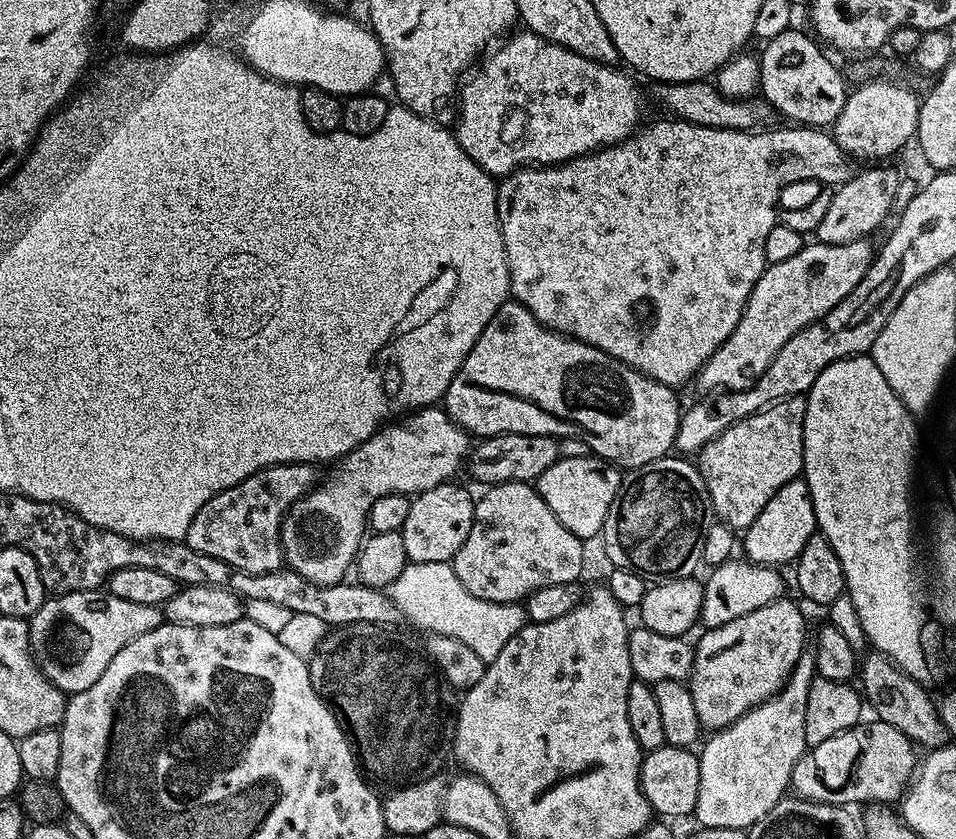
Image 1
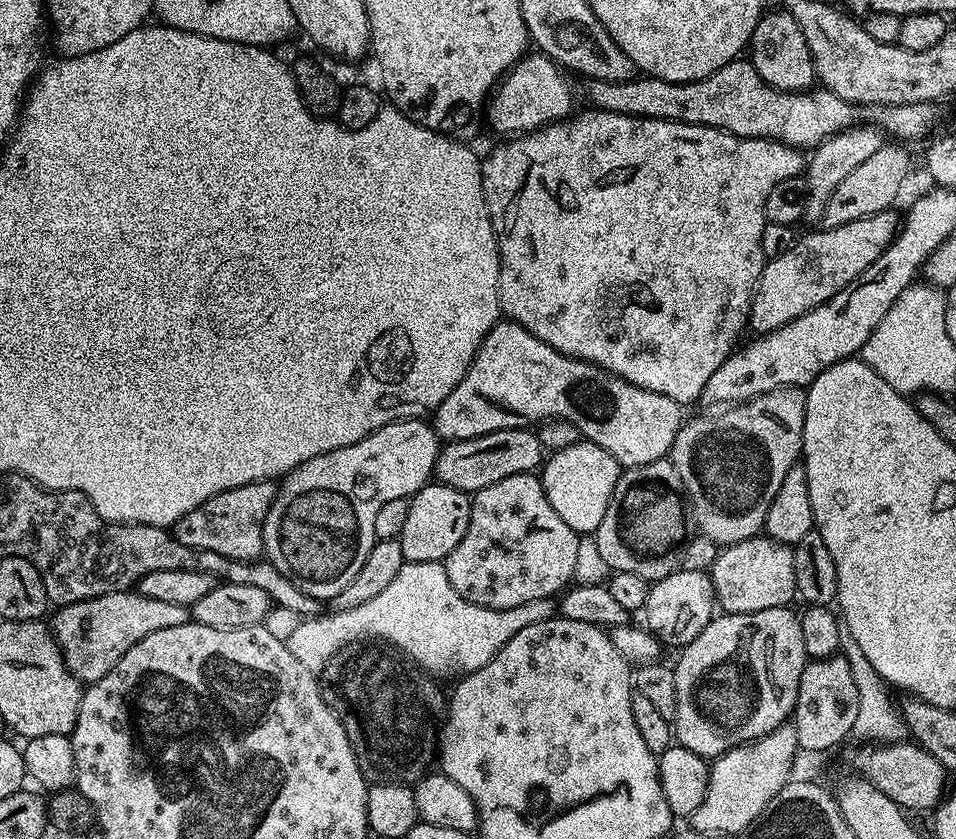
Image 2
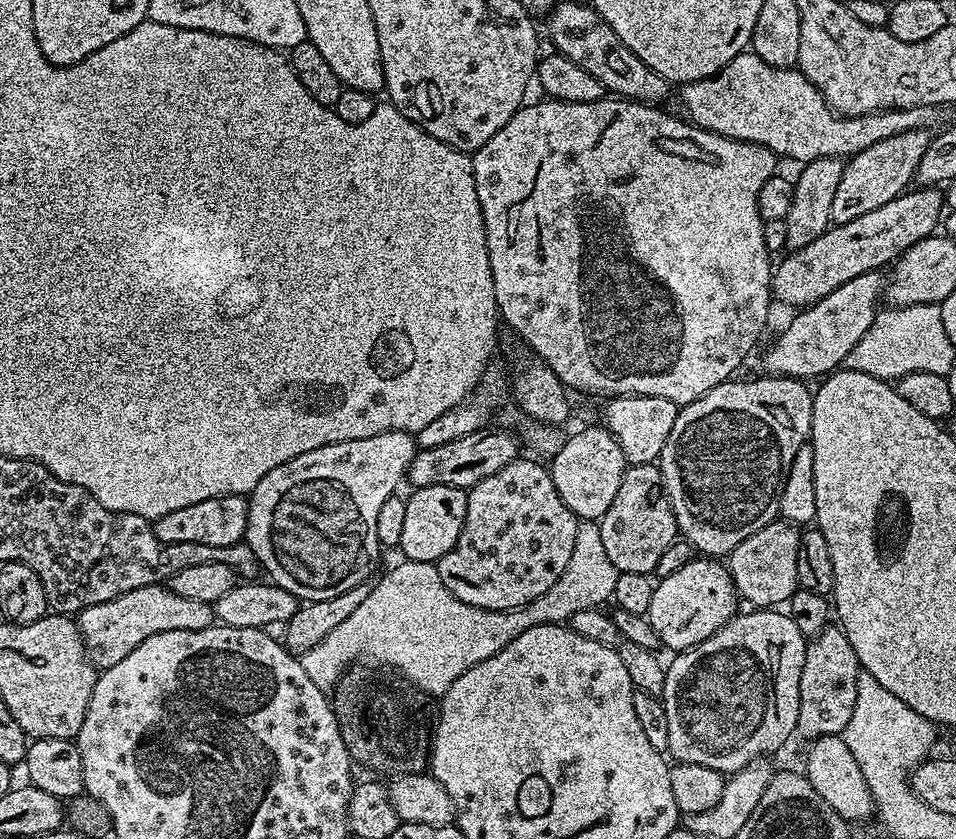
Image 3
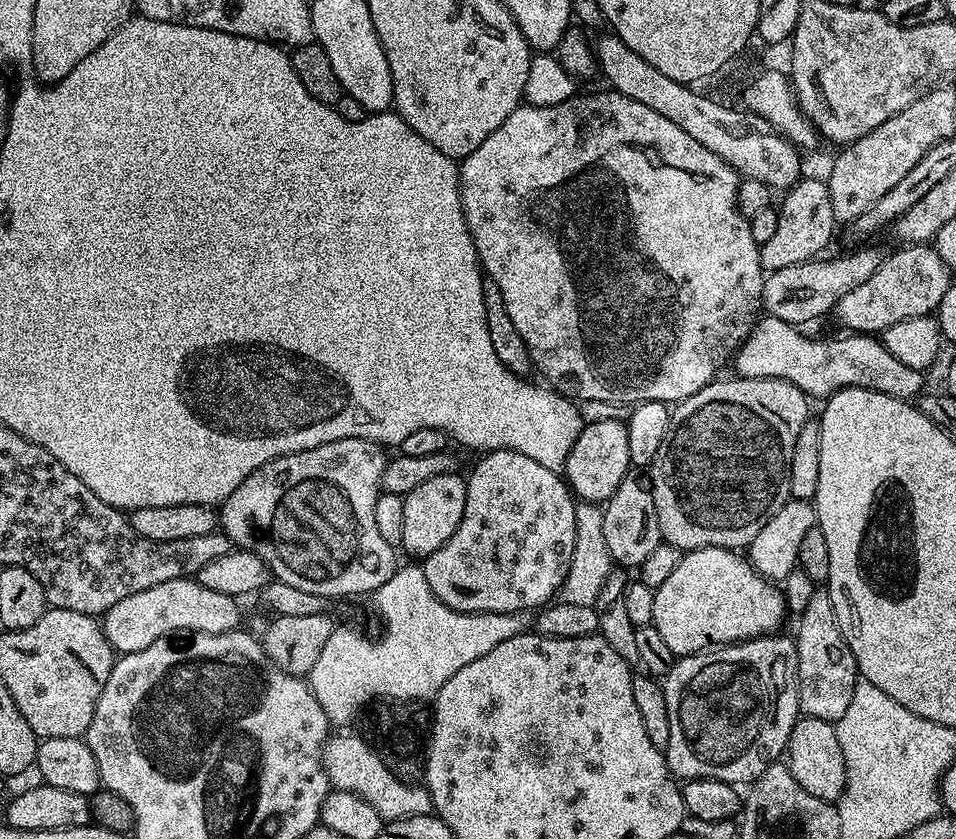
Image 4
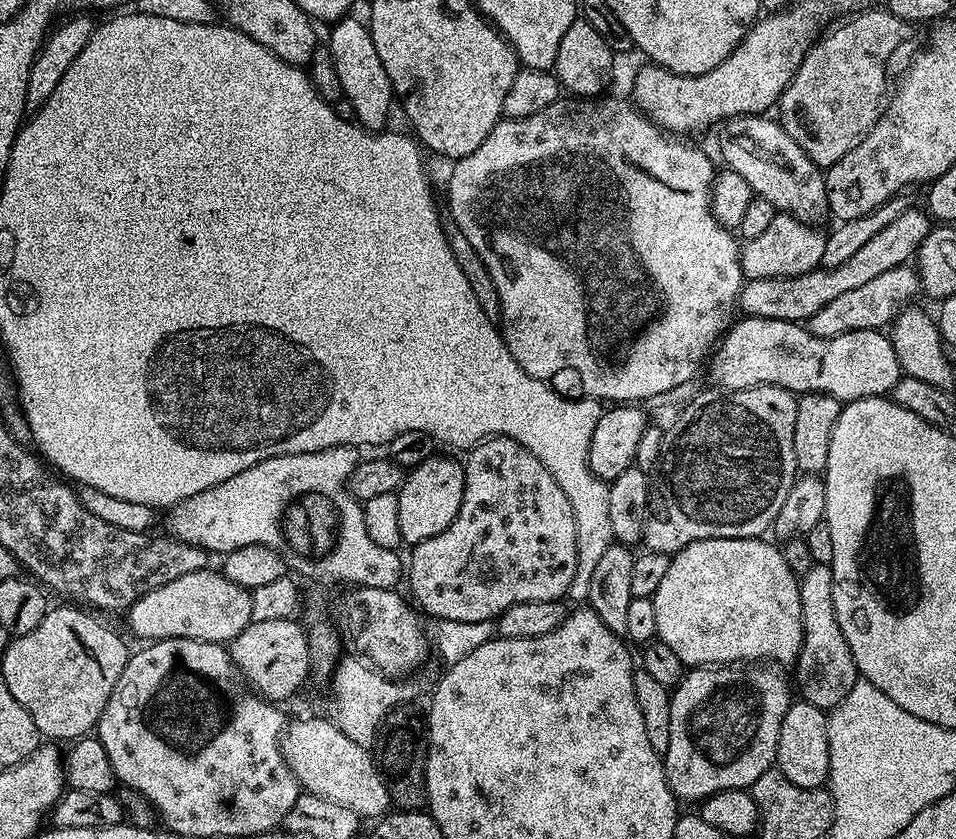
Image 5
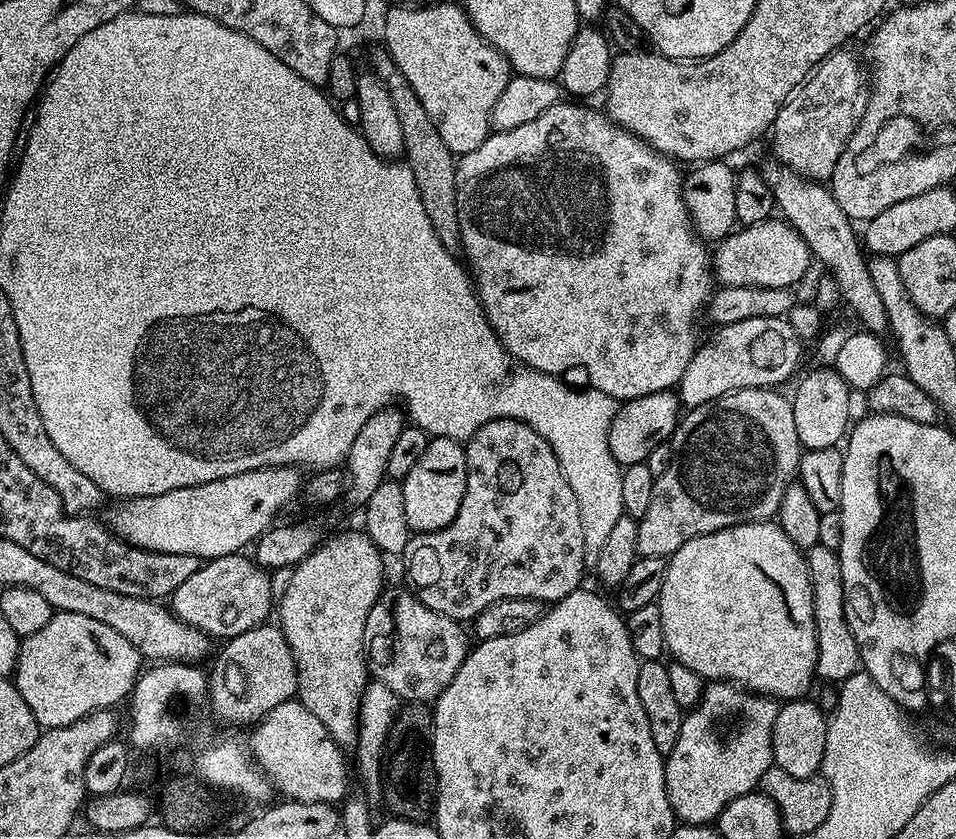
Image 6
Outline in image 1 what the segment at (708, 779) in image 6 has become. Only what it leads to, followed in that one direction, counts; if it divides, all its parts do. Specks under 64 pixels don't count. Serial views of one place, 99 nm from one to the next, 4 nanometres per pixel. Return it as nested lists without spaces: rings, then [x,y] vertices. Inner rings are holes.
[[[781,598],[770,602],[766,606],[762,606],[762,610],[754,610],[750,614],[742,614],[742,618],[734,618],[734,622],[726,622],[717,628],[709,628],[701,631],[700,641],[695,641],[694,651],[692,653],[692,675],[687,681],[690,694],[694,698],[694,711],[698,714],[698,722],[701,729],[704,730],[719,730],[721,728],[729,728],[732,723],[738,718],[742,718],[746,713],[752,711],[753,708],[760,704],[765,704],[766,701],[772,699],[777,692],[783,688],[784,683],[792,676],[794,666],[798,662],[800,656],[805,655],[804,648],[804,616],[800,613],[800,608],[794,601],[789,598]]]

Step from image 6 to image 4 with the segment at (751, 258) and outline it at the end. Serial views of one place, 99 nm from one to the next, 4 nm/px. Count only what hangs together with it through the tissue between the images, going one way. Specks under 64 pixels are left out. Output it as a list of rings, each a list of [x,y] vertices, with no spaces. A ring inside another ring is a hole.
[[[801,178],[783,193],[784,205],[779,205],[778,227],[774,235],[760,245],[760,264],[768,272],[782,270],[782,266],[804,264],[817,259],[832,240],[832,231],[838,228],[834,210],[830,206],[830,190],[823,179]]]

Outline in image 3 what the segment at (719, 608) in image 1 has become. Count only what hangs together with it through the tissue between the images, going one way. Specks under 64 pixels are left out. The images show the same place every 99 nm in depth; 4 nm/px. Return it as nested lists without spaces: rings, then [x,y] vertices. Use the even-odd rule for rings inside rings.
[[[783,518],[771,520],[762,530],[750,534],[746,542],[738,542],[734,551],[726,557],[726,567],[732,576],[732,584],[736,587],[737,597],[741,601],[749,600],[751,607],[756,610],[772,610],[777,606],[787,605],[798,587],[798,554],[800,553],[801,529],[797,525],[789,524]]]

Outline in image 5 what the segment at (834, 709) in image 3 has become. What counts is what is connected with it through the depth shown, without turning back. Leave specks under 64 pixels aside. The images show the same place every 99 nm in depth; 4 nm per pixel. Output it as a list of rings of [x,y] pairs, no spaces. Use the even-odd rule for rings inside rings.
[[[813,564],[810,570],[806,570],[804,576],[799,577],[800,601],[802,602],[802,646],[800,655],[796,657],[794,671],[796,671],[796,684],[799,699],[806,701],[825,710],[838,707],[854,690],[858,679],[854,654],[850,654],[850,646],[846,642],[846,634],[842,634],[842,626],[838,626],[838,614],[834,614],[834,578],[832,570],[826,564]]]

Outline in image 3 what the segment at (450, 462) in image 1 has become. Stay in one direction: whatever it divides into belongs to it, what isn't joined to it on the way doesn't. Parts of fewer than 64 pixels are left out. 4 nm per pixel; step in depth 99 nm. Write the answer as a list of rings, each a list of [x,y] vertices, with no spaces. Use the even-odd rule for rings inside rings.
[[[383,432],[374,434],[370,438],[354,438],[346,442],[334,442],[330,446],[318,446],[318,450],[306,450],[306,454],[298,454],[298,458],[290,458],[290,462],[282,462],[282,466],[274,466],[274,470],[270,470],[270,474],[266,474],[266,478],[262,478],[262,482],[258,482],[258,486],[254,486],[254,490],[247,497],[248,529],[244,535],[244,540],[250,546],[250,550],[254,550],[266,576],[268,572],[267,579],[282,590],[290,590],[290,594],[294,594],[301,602],[338,598],[338,594],[346,594],[346,590],[354,590],[354,586],[371,581],[372,571],[375,570],[376,563],[382,555],[378,542],[378,509],[382,507],[382,502],[386,502],[386,498],[397,495],[399,488],[396,487],[400,483],[402,485],[405,483],[408,467],[414,462],[417,451],[418,445],[413,433]]]

